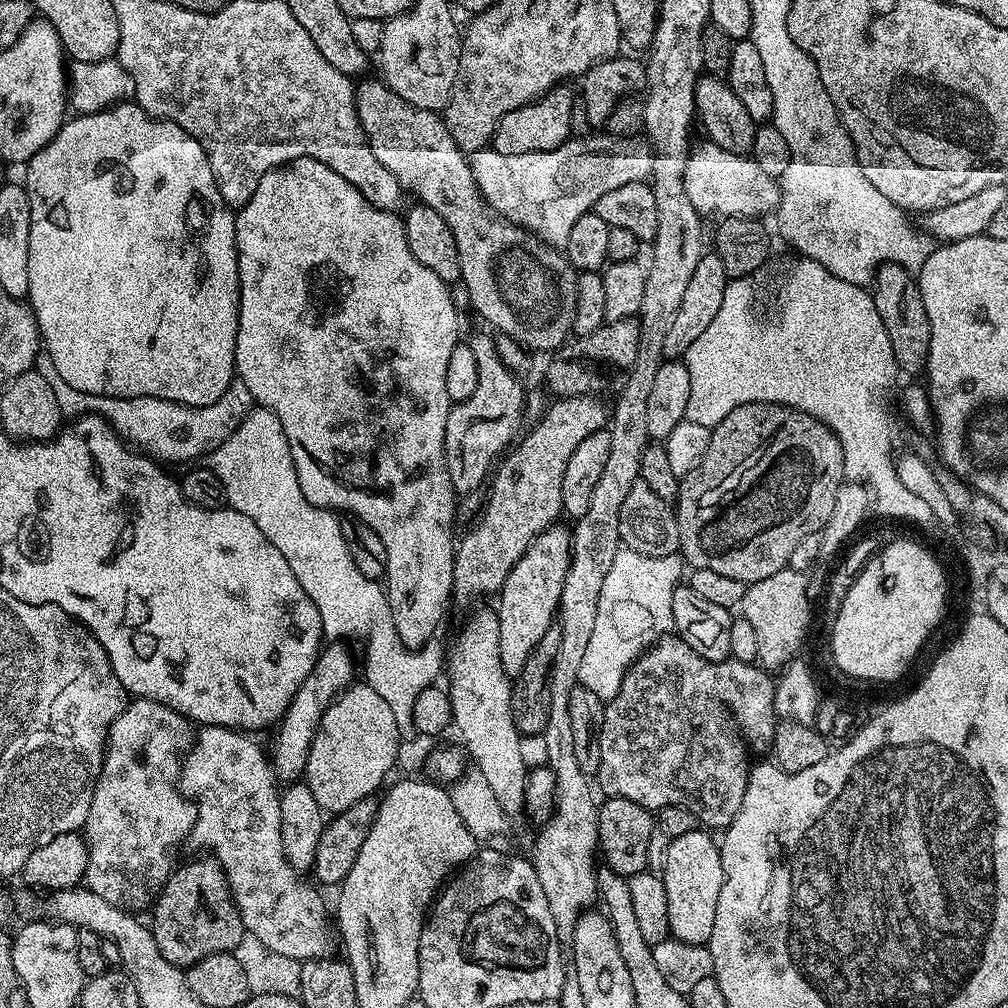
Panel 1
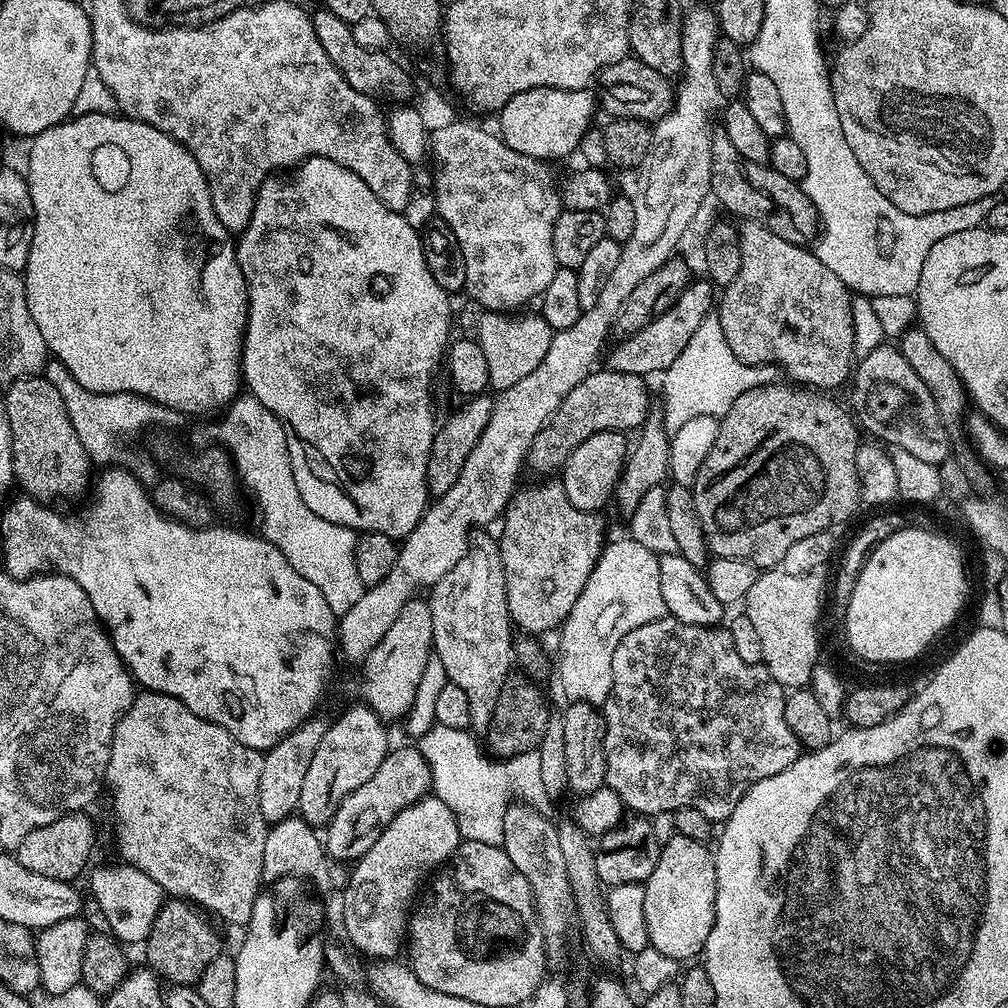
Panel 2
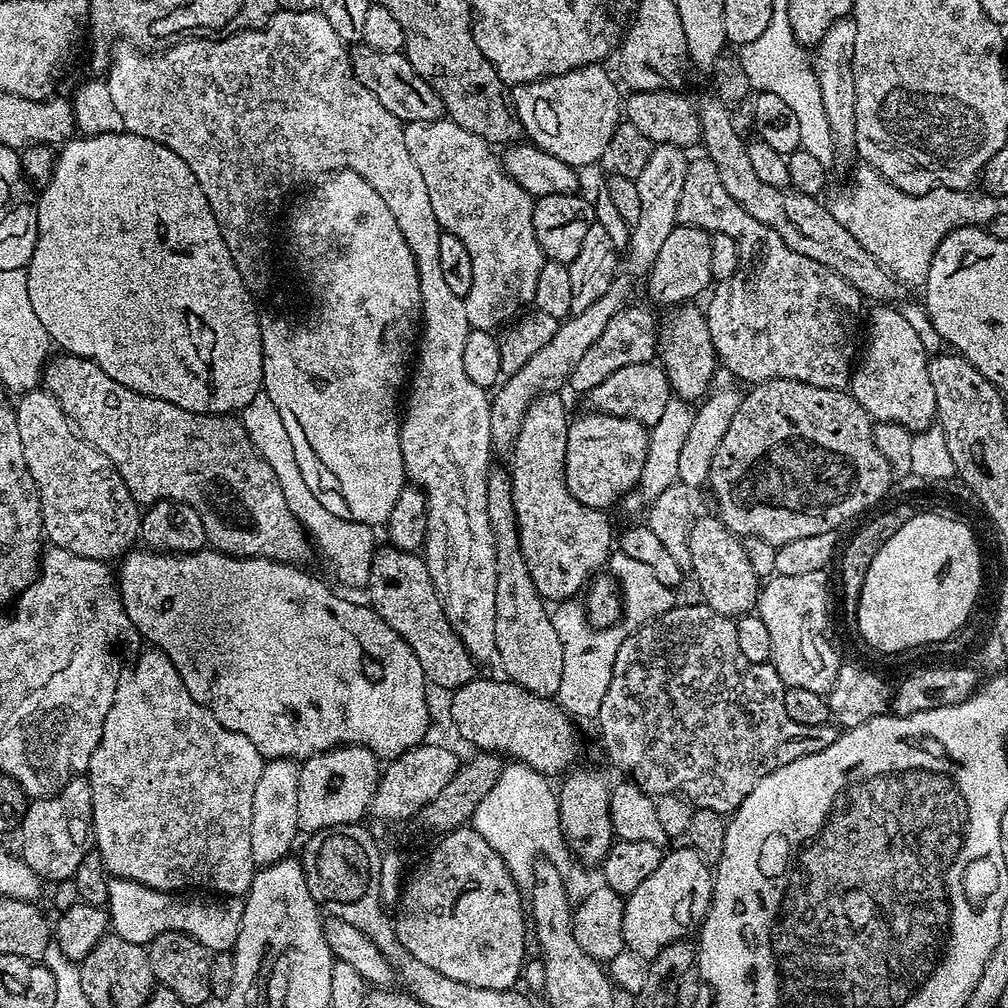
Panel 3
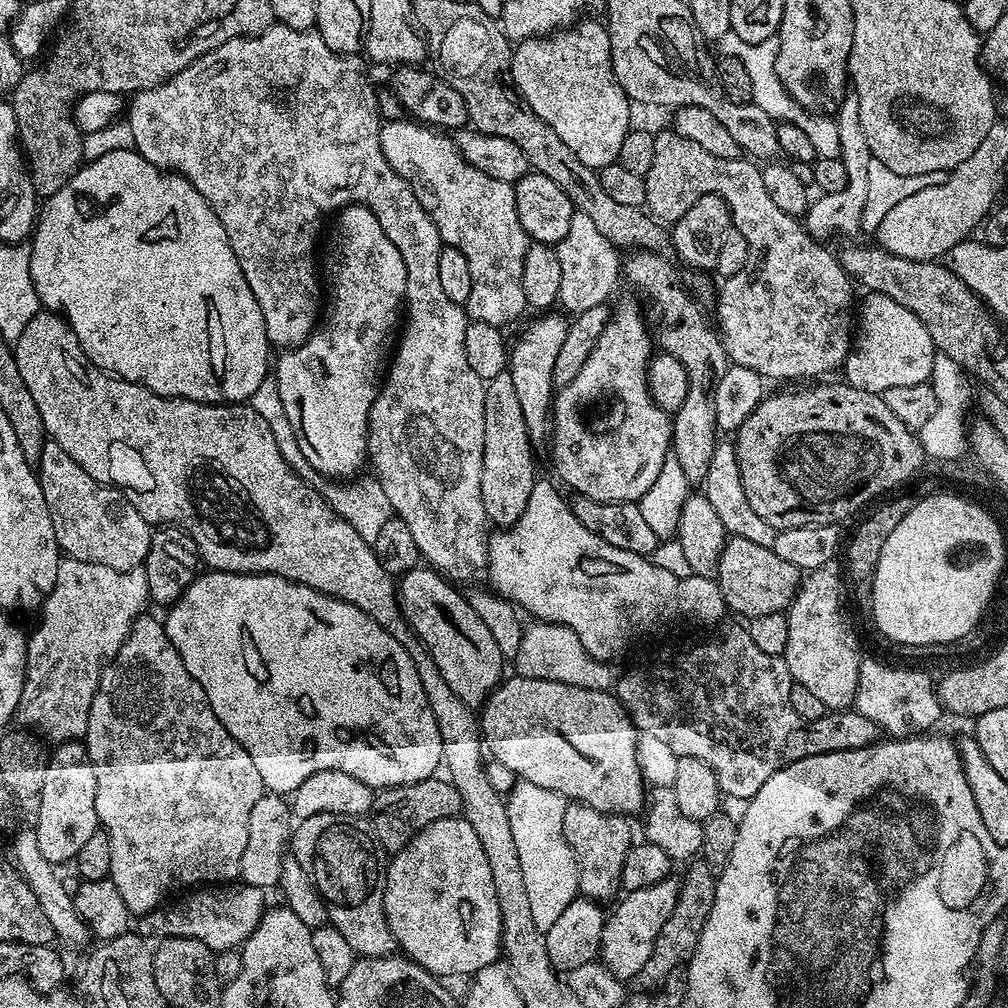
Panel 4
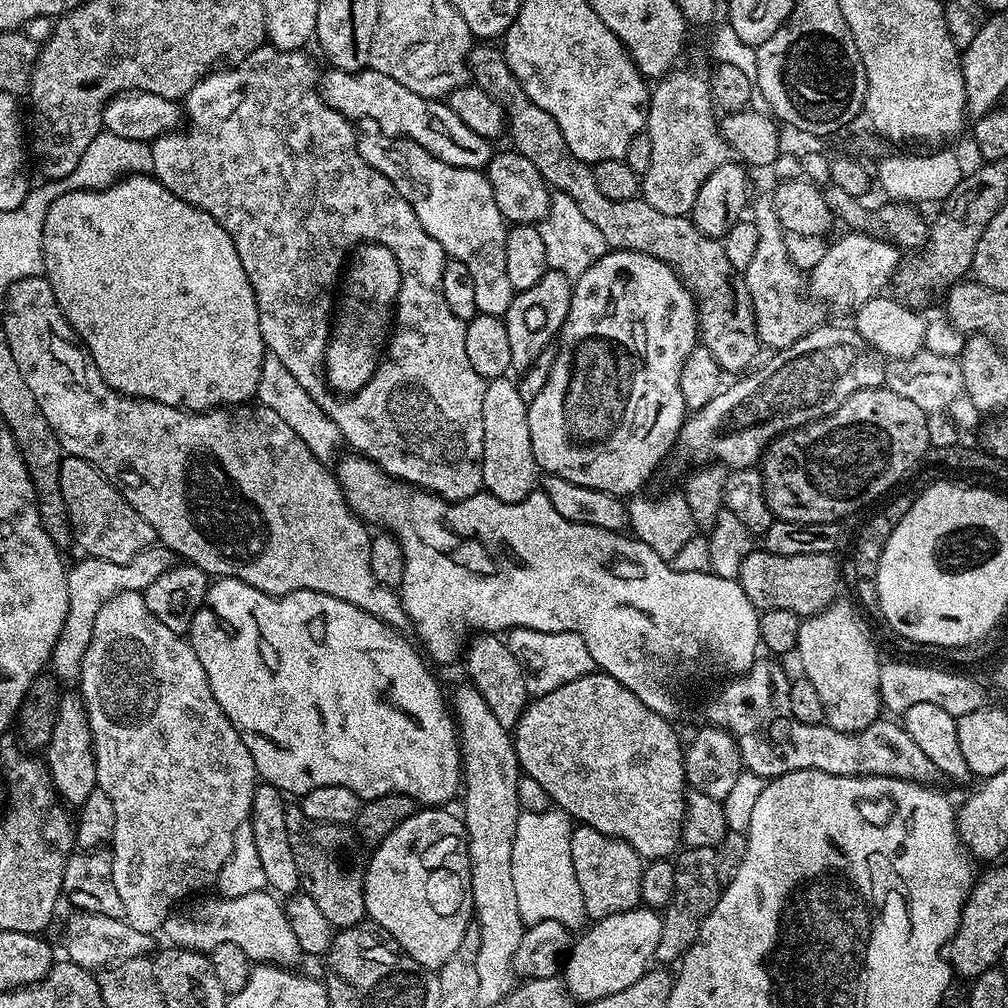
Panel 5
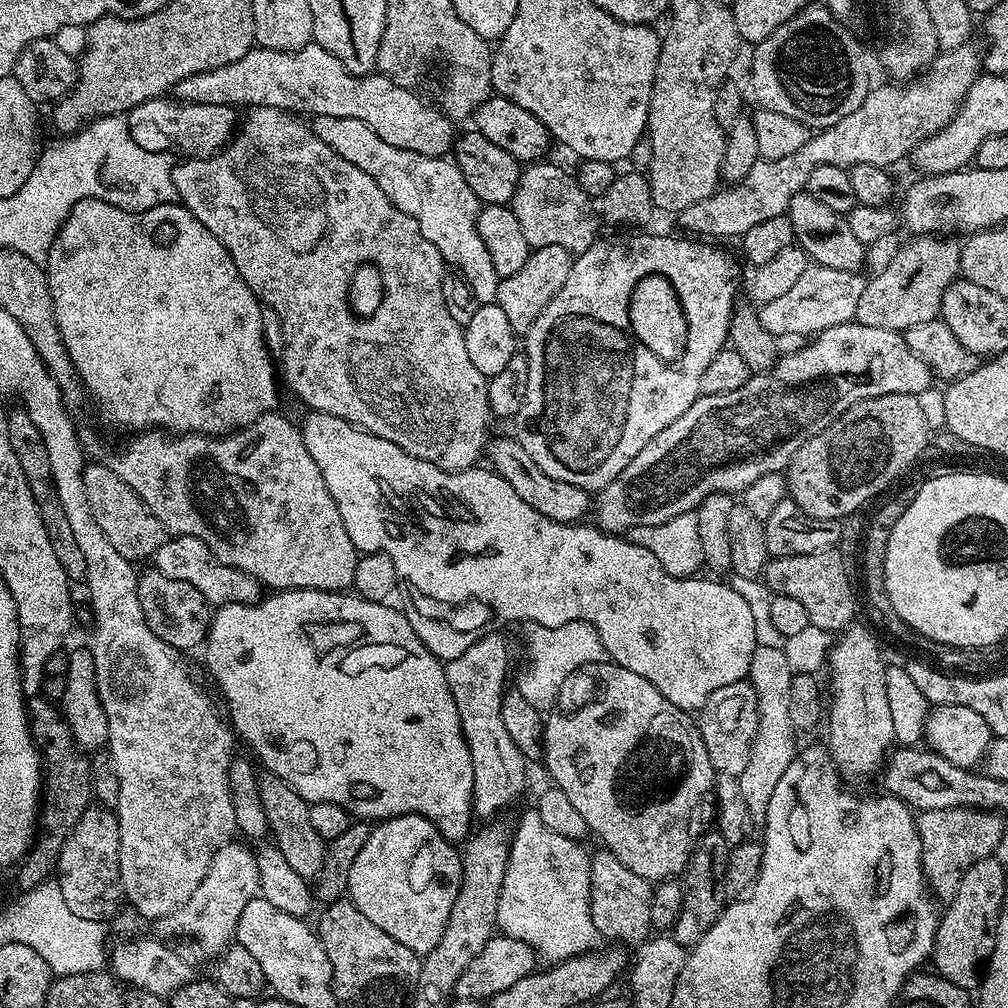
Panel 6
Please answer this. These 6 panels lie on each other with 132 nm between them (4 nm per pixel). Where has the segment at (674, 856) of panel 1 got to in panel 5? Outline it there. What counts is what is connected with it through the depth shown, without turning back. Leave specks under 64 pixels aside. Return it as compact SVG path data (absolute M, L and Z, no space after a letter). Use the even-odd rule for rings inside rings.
M643 906L589 923L577 940L575 937L570 955L562 965L562 979L568 993L577 1001L585 1002L606 998L634 985L653 963L663 925L657 909Z

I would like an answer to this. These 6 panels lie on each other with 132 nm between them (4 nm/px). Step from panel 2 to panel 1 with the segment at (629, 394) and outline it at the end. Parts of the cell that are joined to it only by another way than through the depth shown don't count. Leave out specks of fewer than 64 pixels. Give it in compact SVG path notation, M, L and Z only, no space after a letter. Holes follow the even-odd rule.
M565 396L553 399L533 423L537 424L524 437L519 437L520 445L518 440L515 447L495 465L490 476L492 485L488 488L488 501L482 504L478 512L480 521L461 540L459 537L454 548L452 596L455 603L457 600L460 604L472 604L483 596L495 597L506 582L510 570L518 562L518 558L526 554L534 538L538 538L538 534L542 534L559 521L556 519L564 512L562 478L566 474L566 462L570 462L570 454L578 450L578 442L590 438L590 434L605 431L610 420L610 408L607 403L604 405L604 402L599 396Z

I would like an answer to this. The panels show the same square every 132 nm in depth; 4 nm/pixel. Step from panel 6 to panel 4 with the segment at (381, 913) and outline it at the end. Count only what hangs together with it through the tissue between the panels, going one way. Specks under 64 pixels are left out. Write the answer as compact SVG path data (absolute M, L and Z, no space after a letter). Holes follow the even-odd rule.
M460 816L442 818L426 830L419 832L410 843L401 851L391 857L392 861L387 861L384 873L384 913L386 922L394 934L399 951L407 956L409 960L422 966L427 972L431 972L437 978L444 976L468 976L471 977L477 972L481 972L486 966L497 963L502 956L502 945L500 935L502 934L502 918L498 910L498 894L494 894L494 877L490 875L490 862L486 858L486 850L482 850L482 842L478 842L478 834L474 834L474 826L466 822Z

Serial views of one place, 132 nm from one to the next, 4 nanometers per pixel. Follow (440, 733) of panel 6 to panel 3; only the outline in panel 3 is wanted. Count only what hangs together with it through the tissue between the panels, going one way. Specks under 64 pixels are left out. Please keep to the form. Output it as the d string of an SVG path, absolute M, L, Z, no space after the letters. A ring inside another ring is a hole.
M133 550L119 561L118 567L120 601L137 633L143 639L145 636L155 651L164 652L166 658L170 658L174 670L178 670L194 702L206 705L210 714L214 714L214 718L222 722L222 726L238 734L246 734L246 738L254 742L261 756L268 760L303 762L332 748L342 748L345 744L361 744L378 758L389 762L425 743L427 736L424 735L428 732L429 689L422 674L422 666L418 666L418 662L412 659L410 646L406 646L403 638L397 636L396 632L390 630L386 622L375 614L356 616L351 620L346 609L332 608L332 592L326 585L319 584L316 580L291 580L288 576L268 576L270 564L267 560L245 560L215 550L183 554L157 554L151 550Z

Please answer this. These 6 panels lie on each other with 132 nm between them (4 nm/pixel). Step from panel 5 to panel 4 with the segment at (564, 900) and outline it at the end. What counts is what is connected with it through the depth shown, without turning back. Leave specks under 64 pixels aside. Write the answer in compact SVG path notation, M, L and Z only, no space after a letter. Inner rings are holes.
M520 780L506 796L506 803L510 814L510 830L514 834L514 846L518 846L518 862L522 862L522 879L526 881L526 895L530 897L530 910L534 917L534 926L538 926L538 930L543 934L550 930L550 926L554 926L554 922L558 922L558 917L566 910L566 906L570 906L572 900L577 899L580 891L578 866L574 862L574 854L570 850L570 846L566 846L566 838L562 834L562 814L566 814L569 801L565 800L562 794L554 794L554 790L542 790L542 786L534 786L534 782Z

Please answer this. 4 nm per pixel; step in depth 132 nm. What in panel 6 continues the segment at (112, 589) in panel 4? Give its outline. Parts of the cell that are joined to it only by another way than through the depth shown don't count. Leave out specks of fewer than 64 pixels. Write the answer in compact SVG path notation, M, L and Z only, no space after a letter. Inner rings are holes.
M169 535L165 539L162 546L158 546L158 550L150 558L155 571L166 574L166 578L178 578L178 582L190 582L190 586L194 586L194 590L198 590L198 594L202 594L202 598L206 598L209 605L219 606L221 604L254 604L261 599L262 586L253 576L247 576L242 570L226 566L222 562L218 562L210 554L210 550L198 538L190 538L189 536Z

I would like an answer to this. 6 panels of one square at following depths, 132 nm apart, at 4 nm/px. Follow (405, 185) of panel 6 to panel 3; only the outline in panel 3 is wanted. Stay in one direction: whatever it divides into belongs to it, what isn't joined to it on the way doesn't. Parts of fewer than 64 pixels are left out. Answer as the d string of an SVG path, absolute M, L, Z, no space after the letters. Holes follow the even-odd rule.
M445 118L404 124L404 137L406 150L410 150L410 158L414 158L426 182L426 190L430 190L434 218L438 218L443 231L454 234L454 238L462 241L462 246L466 246L470 254L474 283L470 285L470 294L463 297L469 329L492 332L507 325L533 303L534 290L538 290L538 274L542 274L546 259L534 234L534 197L517 180L508 176L501 157L492 153L495 152L493 145L478 138L478 134L470 134L470 130L462 130L462 126L453 120Z

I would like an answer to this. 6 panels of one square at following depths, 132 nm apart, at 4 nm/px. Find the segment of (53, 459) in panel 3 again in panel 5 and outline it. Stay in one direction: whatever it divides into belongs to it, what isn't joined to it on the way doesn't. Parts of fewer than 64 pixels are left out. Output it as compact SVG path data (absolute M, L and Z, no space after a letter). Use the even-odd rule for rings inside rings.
M69 455L61 459L60 493L62 502L66 502L66 514L75 547L80 547L85 557L128 564L157 543L150 522L146 522L146 518L142 518L142 514L138 514L138 510L126 502L124 493L90 462Z

